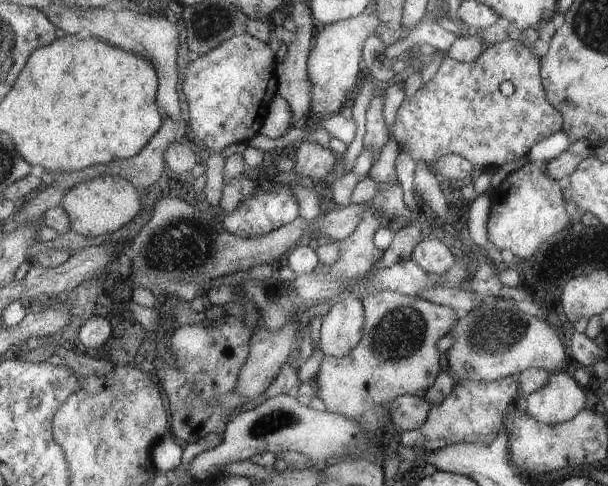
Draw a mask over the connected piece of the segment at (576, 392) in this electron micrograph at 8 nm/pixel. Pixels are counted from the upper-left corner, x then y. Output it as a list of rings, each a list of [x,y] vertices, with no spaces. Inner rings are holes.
[[[553,371],[540,389],[527,395],[525,412],[537,422],[557,424],[585,406],[585,394],[567,372]]]

